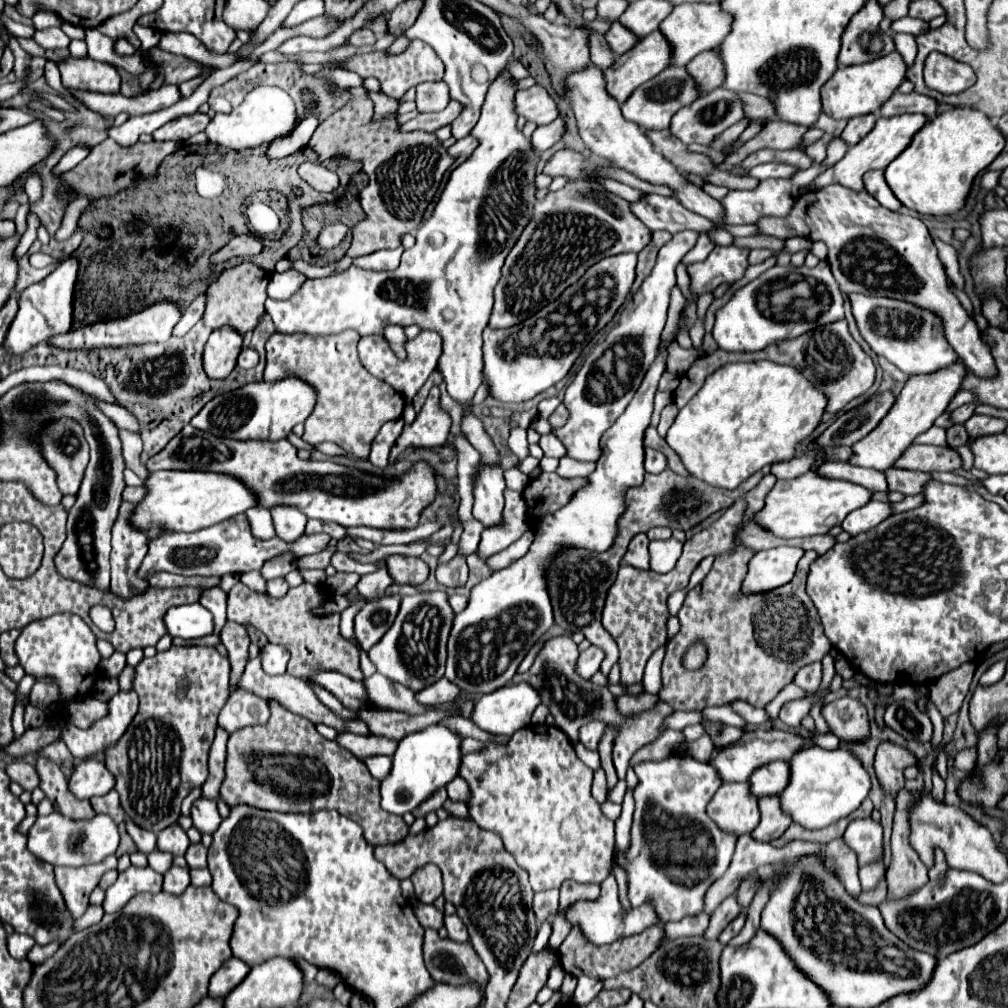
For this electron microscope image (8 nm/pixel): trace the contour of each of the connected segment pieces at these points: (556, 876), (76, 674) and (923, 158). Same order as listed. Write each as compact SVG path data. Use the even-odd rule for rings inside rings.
M548 724L526 726L518 730L506 746L488 744L484 752L466 754L458 774L468 782L468 788L472 788L472 800L466 804L470 818L480 828L502 836L506 850L528 870L534 892L560 888L566 880L600 884L610 874L614 822L602 814L600 804L592 798L592 770L578 760L568 736L564 736L560 728Z
M72 612L54 614L28 624L16 640L16 654L26 674L34 674L36 678L54 676L64 700L72 698L74 694L82 694L82 688L92 688L96 674L100 672L100 652L96 648L96 636L86 626L86 622Z
M952 108L932 118L910 146L884 170L886 182L902 206L924 216L948 216L964 208L974 178L1002 152L1006 140L988 116L974 108Z

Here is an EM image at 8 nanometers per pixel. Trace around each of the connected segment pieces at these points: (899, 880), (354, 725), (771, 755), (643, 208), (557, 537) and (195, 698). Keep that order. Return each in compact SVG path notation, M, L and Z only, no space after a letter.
M904 788L896 794L896 816L892 832L892 860L886 870L888 890L892 896L906 896L908 892L928 882L928 870L908 844L908 808L912 808L912 794Z
M258 654L254 660L248 662L248 666L246 666L246 670L244 670L244 676L242 676L242 680L240 680L240 688L250 690L250 692L254 692L254 694L258 694L258 696L264 696L264 700L280 700L280 706L288 708L290 712L294 712L294 714L298 714L298 716L304 716L304 718L312 720L314 724L334 726L334 728L338 728L340 732L346 732L346 728L348 728L348 732L362 734L362 736L364 736L364 734L370 734L368 726L366 726L362 720L356 718L356 720L346 722L346 720L342 720L340 716L336 716L330 708L326 708L326 706L316 698L316 694L312 692L312 688L308 686L306 680L296 678L296 676L288 676L288 674L284 674L284 676L268 676L268 674L262 670L260 654Z
M748 728L744 732L744 736L740 740L736 740L736 744L728 744L726 748L714 750L710 764L718 770L718 774L722 776L724 782L746 782L756 768L760 768L768 762L774 762L774 760L790 760L798 750L804 748L806 742L812 742L814 746L820 746L820 748L826 748L826 750L834 750L840 744L840 740L832 732L828 732L828 734L814 732L810 738L804 738L800 734L784 732L784 730L776 730L776 728L772 728L772 730Z
M648 194L642 202L632 204L632 212L652 230L668 230L668 232L706 232L712 228L712 222L688 212L676 198L664 198L656 194Z
M684 310L680 312L680 320L678 320L678 330L674 334L674 338L662 348L662 342L658 346L658 354L656 360L650 364L644 382L640 384L640 388L636 390L632 402L628 404L628 408L622 412L622 416L612 424L610 430L604 432L602 440L600 440L600 448L602 448L602 456L598 460L596 470L588 476L588 484L582 486L566 506L562 506L560 510L552 512L552 514L544 514L536 524L532 524L534 530L534 544L530 546L530 552L520 558L518 562L514 562L512 566L508 566L506 570L494 572L490 578L482 580L480 584L476 584L472 588L470 600L466 610L462 610L460 614L456 614L454 618L454 626L448 638L448 662L446 662L446 678L452 680L452 684L456 684L462 692L470 694L470 696L480 696L480 694L488 694L494 692L496 688L506 686L512 676L516 674L520 662L524 660L524 656L528 654L528 650L546 634L546 630L554 624L552 620L552 604L550 604L550 596L548 596L548 586L546 586L546 572L548 572L548 564L552 562L554 556L558 556L562 550L566 548L588 548L592 552L606 552L608 548L612 548L614 540L616 540L616 532L618 532L618 520L624 514L626 508L626 492L628 488L640 486L644 480L644 432L650 426L650 416L654 412L654 394L658 390L658 382L662 378L662 374L666 372L666 362L668 362L668 348L672 342L676 342L678 332L684 328Z
M172 646L170 650L166 652L158 652L156 656L152 658L144 658L138 666L136 666L136 674L134 674L134 682L132 682L132 690L138 694L140 698L140 710L138 714L134 716L134 720L130 722L128 730L124 732L124 736L112 746L112 748L106 748L104 756L106 756L106 768L116 776L116 790L120 794L120 800L122 800L122 806L126 810L126 816L138 824L140 828L144 830L150 830L150 832L160 832L164 828L168 828L170 824L174 824L180 816L180 804L182 800L188 796L188 792L196 786L202 786L204 780L208 778L208 750L210 750L210 744L214 740L214 732L216 732L216 718L218 718L218 712L222 710L222 706L226 704L230 692L228 692L228 676L230 676L230 664L228 664L228 658L220 656L216 648L208 648L208 646Z

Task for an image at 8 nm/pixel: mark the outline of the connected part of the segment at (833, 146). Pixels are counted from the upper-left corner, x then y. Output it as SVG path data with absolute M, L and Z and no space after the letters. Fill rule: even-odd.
M834 138L834 140L830 140L830 144L828 144L828 148L826 148L826 160L822 162L822 164L828 164L828 166L832 166L832 164L836 164L838 160L842 160L842 156L846 154L846 150L848 150L848 144L844 144L844 140L842 138Z

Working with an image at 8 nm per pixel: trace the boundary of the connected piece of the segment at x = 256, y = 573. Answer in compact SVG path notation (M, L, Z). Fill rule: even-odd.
M252 570L252 572L242 574L242 576L240 576L240 582L242 582L242 584L246 584L246 586L258 586L258 588L256 588L256 592L266 594L266 580L262 578L260 570Z

